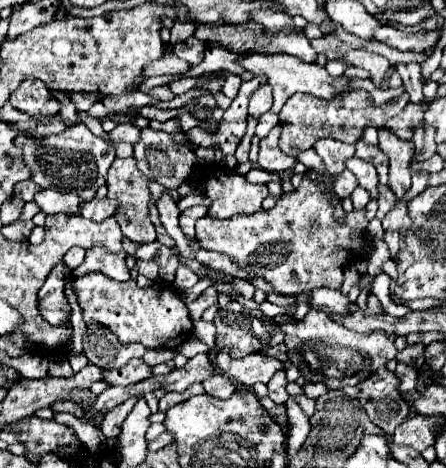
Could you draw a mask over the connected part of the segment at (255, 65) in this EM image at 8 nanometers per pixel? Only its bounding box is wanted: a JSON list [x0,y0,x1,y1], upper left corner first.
[239,53,347,113]

